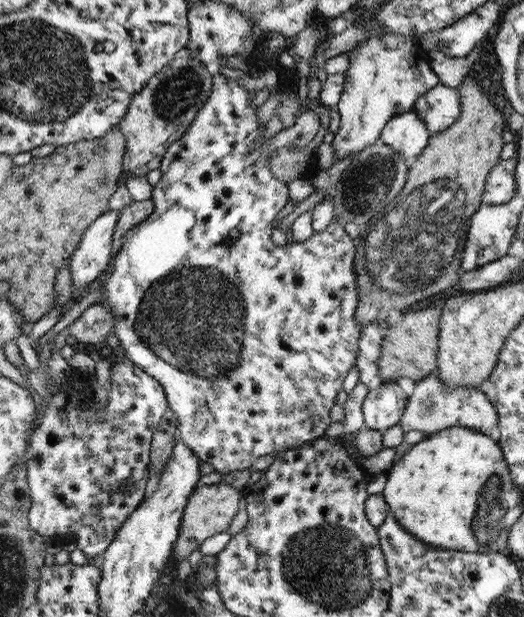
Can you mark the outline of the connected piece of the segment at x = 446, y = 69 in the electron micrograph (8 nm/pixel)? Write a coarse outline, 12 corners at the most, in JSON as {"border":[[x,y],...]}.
{"border":[[479,43],[471,54],[453,58],[436,48],[429,64],[440,83],[458,88],[478,62]]}

